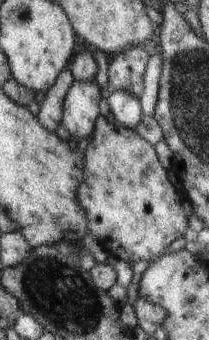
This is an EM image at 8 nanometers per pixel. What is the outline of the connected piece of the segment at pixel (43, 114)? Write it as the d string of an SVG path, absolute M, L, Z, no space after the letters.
M69 65L59 72L55 84L44 93L44 99L40 104L39 116L37 120L47 128L47 130L57 130L63 118L63 103L67 96L67 91L74 83Z

